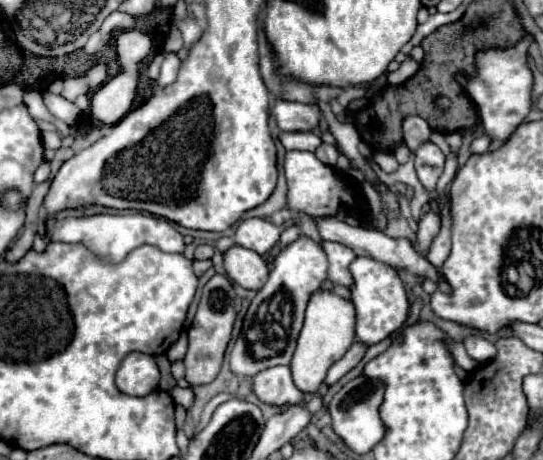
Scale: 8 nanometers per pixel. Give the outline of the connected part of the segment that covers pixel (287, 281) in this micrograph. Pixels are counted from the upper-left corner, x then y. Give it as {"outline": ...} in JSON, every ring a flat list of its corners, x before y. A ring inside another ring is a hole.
{"outline":[[298,238,276,256,266,284,258,290,244,316,242,336,236,340,230,352,230,370,236,376,254,378,266,368,290,362,298,334,302,330,310,294,314,294,314,290,320,290,322,282,326,280,326,272,326,254,322,246,310,238]]}

